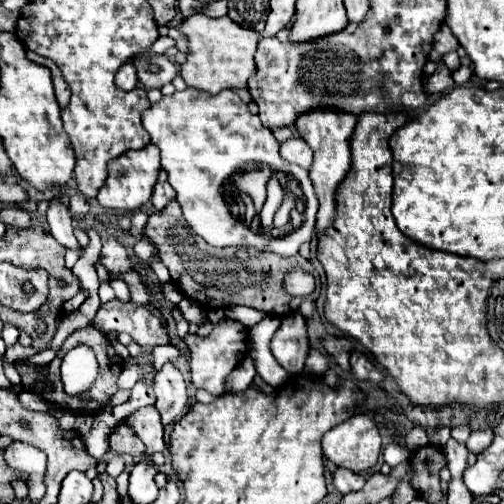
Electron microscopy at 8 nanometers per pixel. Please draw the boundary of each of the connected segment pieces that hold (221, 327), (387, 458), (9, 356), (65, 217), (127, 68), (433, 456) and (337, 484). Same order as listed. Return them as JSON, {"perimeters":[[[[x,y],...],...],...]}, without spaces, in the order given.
{"perimeters":[[[[225,321],[213,327],[213,333],[205,339],[197,335],[187,335],[187,347],[191,349],[191,383],[197,389],[205,389],[213,395],[225,393],[225,381],[237,363],[247,355],[247,329],[237,321]]],[[[391,441],[386,444],[383,451],[384,462],[392,467],[407,460],[407,452],[399,442]]],[[[15,343],[13,347],[7,347],[7,351],[3,355],[3,361],[5,363],[15,363],[17,359],[29,359],[29,357],[33,357],[35,353],[37,353],[35,347],[21,347],[19,343]]],[[[51,201],[49,209],[47,209],[47,223],[51,229],[51,235],[67,249],[75,249],[79,251],[79,255],[83,255],[83,247],[79,245],[77,237],[73,235],[73,225],[71,225],[71,217],[69,217],[69,209],[59,203],[59,201]]],[[[125,63],[117,75],[115,75],[115,85],[123,91],[131,91],[137,87],[137,71],[133,71],[131,63]]],[[[427,445],[415,451],[411,465],[415,469],[413,475],[413,487],[423,493],[423,497],[427,495],[427,477],[439,477],[439,471],[445,467],[445,455],[441,447],[435,445]]],[[[337,467],[335,471],[331,471],[329,477],[331,477],[331,481],[333,481],[333,487],[335,487],[341,495],[345,495],[345,493],[349,493],[349,491],[359,491],[359,489],[365,485],[365,477],[363,477],[363,475],[357,475],[357,473],[353,473],[353,471],[345,471],[343,467],[341,467],[341,469]]]]}

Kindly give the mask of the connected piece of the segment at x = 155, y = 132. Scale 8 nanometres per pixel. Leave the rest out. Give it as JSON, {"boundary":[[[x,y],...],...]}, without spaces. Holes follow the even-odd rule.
{"boundary":[[[187,87],[173,95],[161,97],[143,113],[143,127],[151,135],[151,143],[161,149],[161,167],[167,171],[171,187],[177,191],[177,201],[191,229],[213,247],[243,247],[257,251],[271,251],[281,257],[293,257],[299,253],[303,243],[311,241],[317,215],[317,195],[305,169],[285,163],[279,155],[279,143],[273,133],[261,125],[259,117],[253,115],[241,97],[225,89],[217,95],[209,95],[201,89]],[[249,165],[267,165],[275,171],[289,173],[297,179],[305,197],[305,219],[299,229],[283,237],[269,237],[253,233],[247,225],[237,221],[221,195],[221,185],[239,169]]]}

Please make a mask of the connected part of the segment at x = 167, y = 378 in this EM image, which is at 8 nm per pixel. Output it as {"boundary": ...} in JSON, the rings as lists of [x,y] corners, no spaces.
{"boundary":[[[165,363],[161,371],[157,371],[155,375],[155,397],[157,397],[155,407],[161,415],[163,425],[169,425],[185,411],[187,387],[183,375],[171,363]]]}

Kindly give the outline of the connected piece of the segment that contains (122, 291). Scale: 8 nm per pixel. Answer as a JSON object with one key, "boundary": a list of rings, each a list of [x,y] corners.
{"boundary":[[[115,279],[109,281],[109,284],[113,288],[116,298],[118,298],[120,301],[125,302],[130,300],[130,291],[124,281],[120,279]]]}

